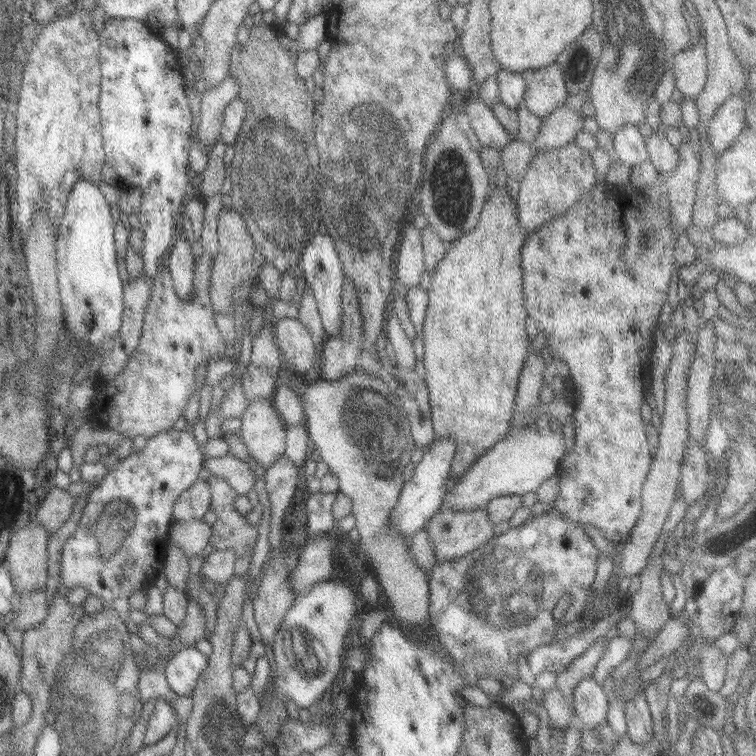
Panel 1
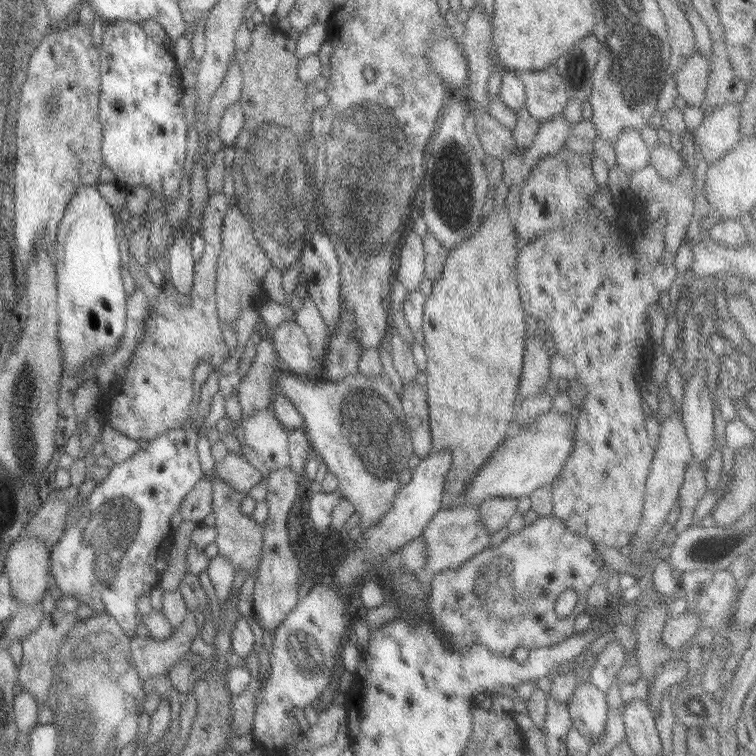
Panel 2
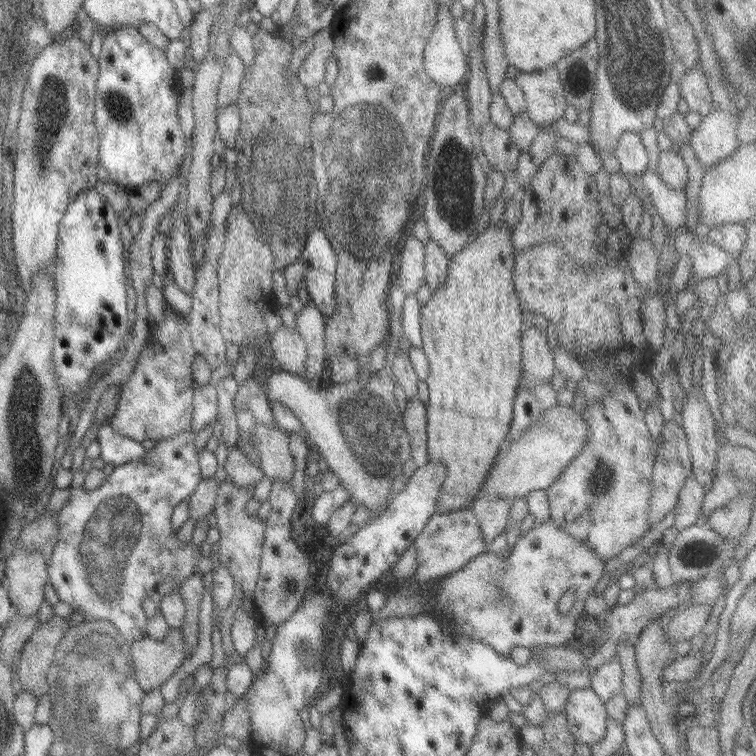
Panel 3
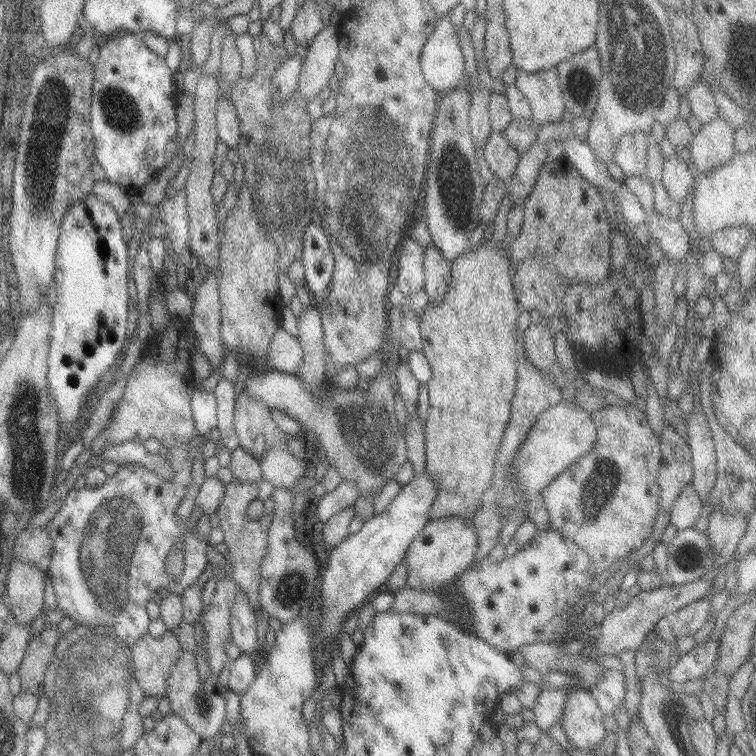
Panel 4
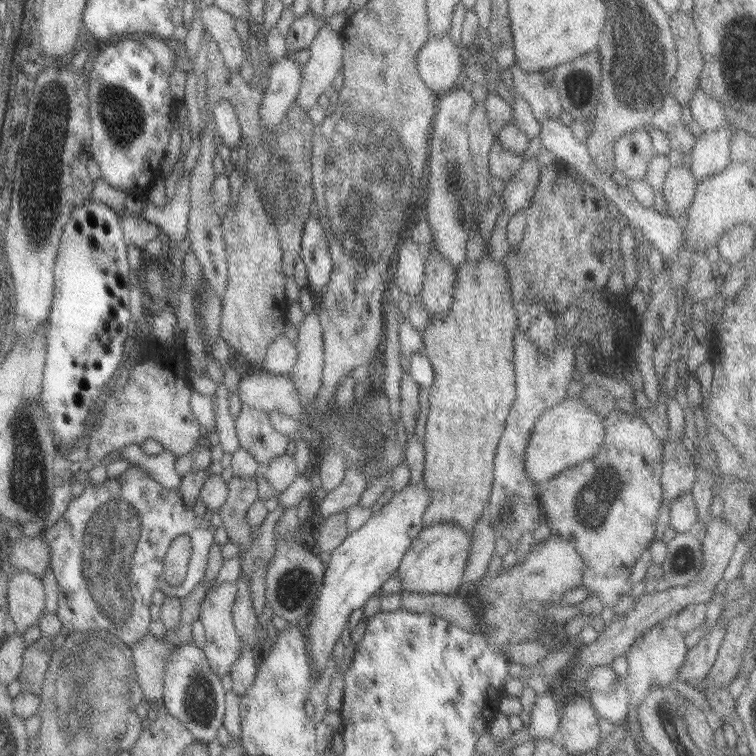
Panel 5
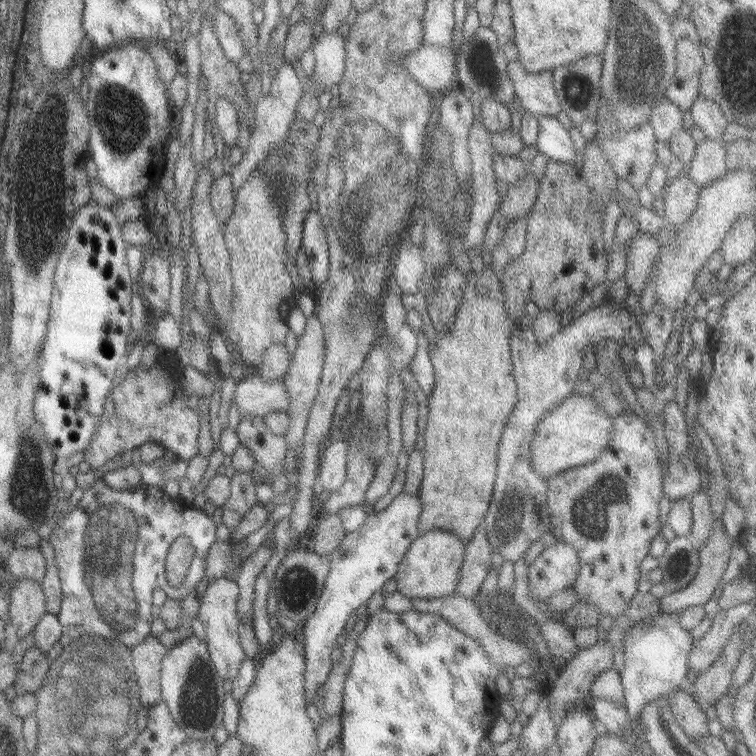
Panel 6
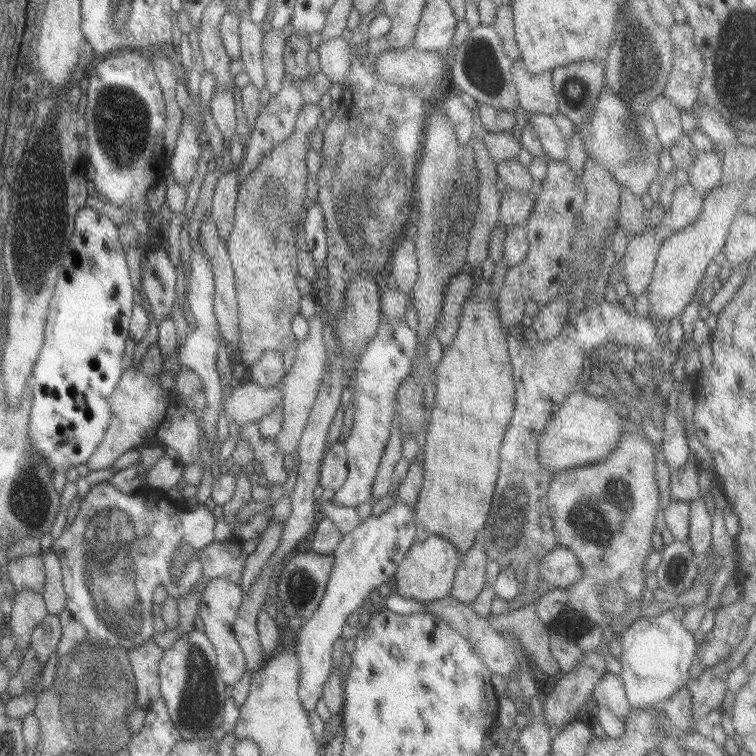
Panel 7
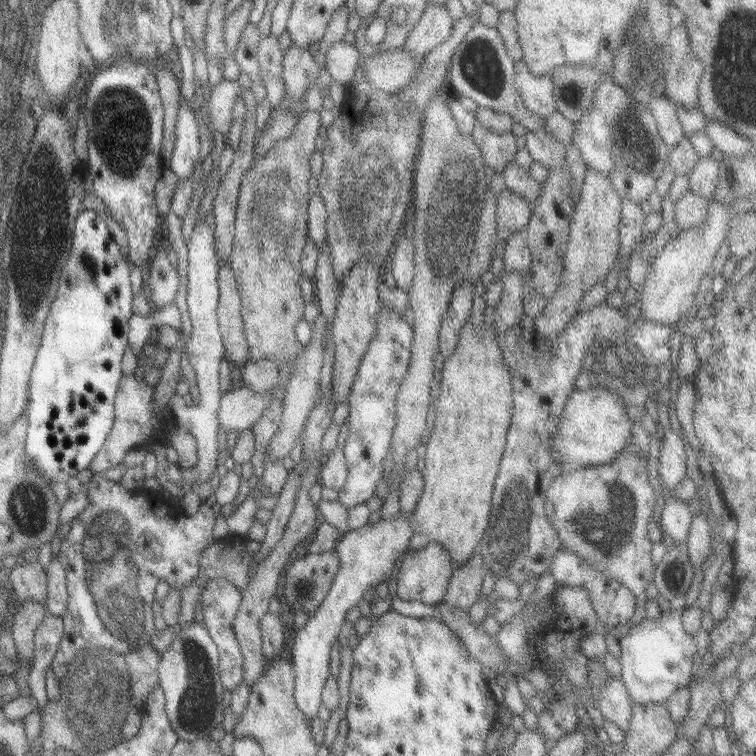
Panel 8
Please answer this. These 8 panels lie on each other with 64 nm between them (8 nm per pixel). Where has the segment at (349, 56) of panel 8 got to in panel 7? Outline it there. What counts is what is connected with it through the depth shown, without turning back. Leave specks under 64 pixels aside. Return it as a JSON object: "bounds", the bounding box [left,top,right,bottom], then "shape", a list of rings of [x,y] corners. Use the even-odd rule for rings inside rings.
{"bounds":[315,37,355,85],"shape":[[[343,37],[321,40],[315,50],[319,57],[319,71],[331,85],[341,84],[350,66],[350,59],[355,57],[355,50],[347,46]]]}

